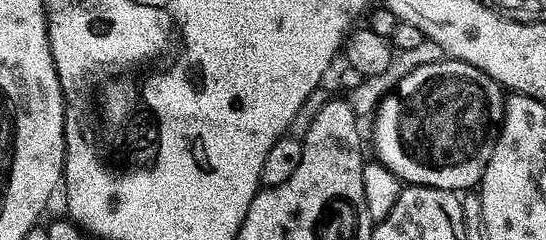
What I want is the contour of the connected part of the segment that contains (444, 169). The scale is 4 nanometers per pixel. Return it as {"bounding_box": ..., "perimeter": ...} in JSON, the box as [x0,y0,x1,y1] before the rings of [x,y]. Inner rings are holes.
{"bounding_box":[372,60,505,192],"perimeter":[[[445,60],[440,63],[434,63],[426,67],[418,68],[417,71],[410,72],[410,74],[402,80],[400,86],[380,103],[379,109],[374,115],[376,127],[372,130],[372,142],[376,145],[375,157],[383,166],[390,168],[390,172],[394,172],[394,176],[398,176],[400,181],[408,186],[429,186],[435,190],[451,190],[453,192],[475,191],[480,183],[483,182],[486,168],[494,156],[494,147],[496,146],[496,141],[500,135],[500,126],[504,123],[505,101],[505,91],[495,80],[482,72],[478,72],[478,68],[474,68],[465,62]]]}

